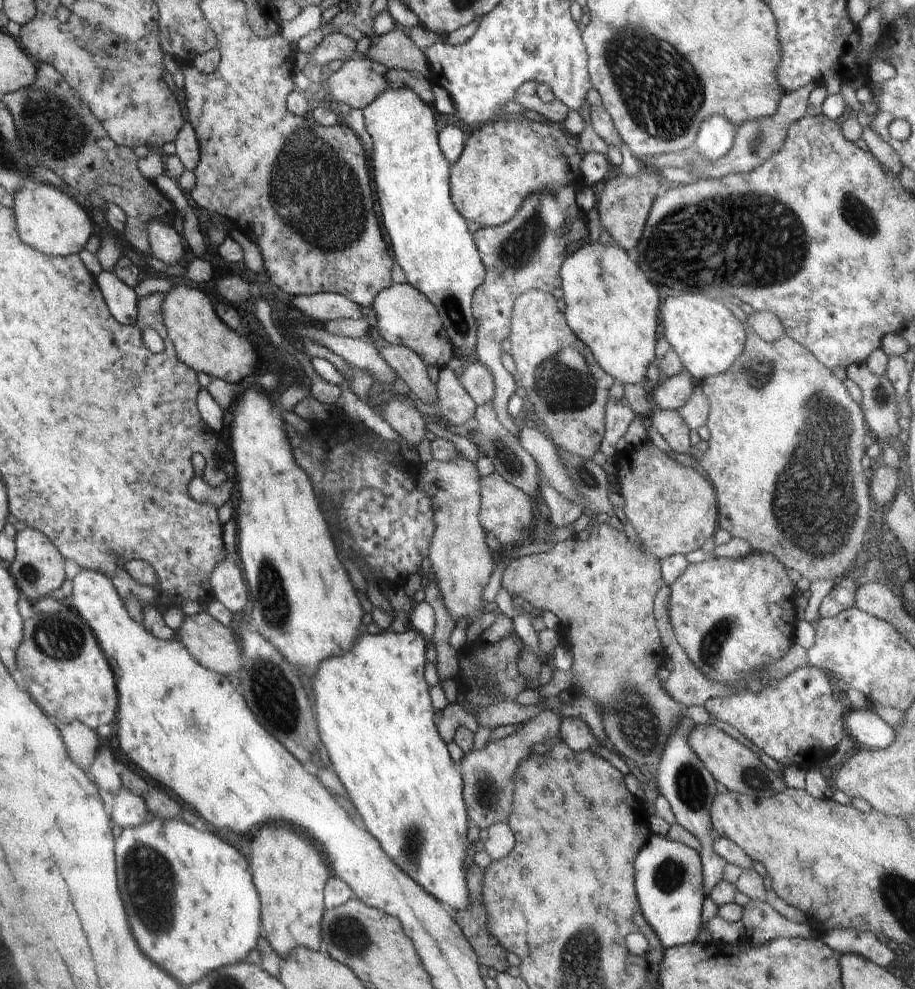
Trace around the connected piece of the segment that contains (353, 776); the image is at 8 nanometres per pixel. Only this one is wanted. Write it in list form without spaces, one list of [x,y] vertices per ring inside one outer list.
[[[416,629],[405,630],[401,633],[395,633],[390,630],[380,630],[379,634],[360,634],[357,640],[358,644],[345,655],[332,657],[322,661],[320,670],[314,677],[314,692],[316,692],[316,710],[318,710],[318,726],[319,735],[324,742],[326,750],[332,762],[332,770],[337,774],[340,782],[346,789],[346,795],[352,802],[356,814],[362,816],[366,830],[380,842],[382,850],[392,858],[392,862],[402,868],[410,878],[414,878],[416,882],[424,888],[428,894],[432,894],[434,898],[438,898],[440,902],[452,906],[452,910],[464,911],[470,906],[470,894],[468,894],[468,886],[466,886],[466,854],[468,854],[468,815],[466,805],[463,799],[463,780],[460,776],[458,766],[452,762],[447,744],[440,738],[436,725],[433,722],[435,708],[432,706],[428,688],[430,684],[423,677],[425,666],[427,663],[426,651],[429,642],[423,638],[422,634]]]

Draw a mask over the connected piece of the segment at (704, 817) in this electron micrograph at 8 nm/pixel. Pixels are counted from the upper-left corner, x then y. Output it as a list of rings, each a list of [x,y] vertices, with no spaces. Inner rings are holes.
[[[684,715],[680,718],[678,726],[674,728],[674,732],[670,734],[666,748],[662,750],[662,756],[658,760],[658,764],[653,767],[656,771],[656,780],[658,782],[658,791],[668,800],[672,814],[676,818],[676,824],[680,824],[684,830],[688,830],[696,840],[700,840],[700,856],[703,868],[703,891],[705,896],[709,896],[711,888],[722,880],[724,874],[724,866],[727,861],[720,857],[714,851],[714,842],[720,837],[718,832],[712,828],[710,824],[710,806],[716,794],[716,781],[706,766],[702,764],[702,760],[690,750],[690,742],[688,742],[688,734],[692,732],[696,724],[688,716]]]

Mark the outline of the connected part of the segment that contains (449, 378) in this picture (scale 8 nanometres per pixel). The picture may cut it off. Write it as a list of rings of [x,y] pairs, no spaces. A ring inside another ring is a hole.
[[[445,365],[439,369],[440,380],[435,385],[436,402],[412,398],[412,404],[422,416],[446,418],[452,424],[462,425],[468,418],[474,417],[477,406],[449,367]]]

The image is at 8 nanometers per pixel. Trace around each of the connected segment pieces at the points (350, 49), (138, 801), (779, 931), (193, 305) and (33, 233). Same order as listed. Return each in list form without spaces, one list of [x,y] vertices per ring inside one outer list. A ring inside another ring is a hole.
[[[340,32],[324,36],[322,42],[307,54],[308,60],[318,66],[328,65],[334,60],[348,61],[357,58],[356,42]]]
[[[122,789],[113,796],[112,824],[131,829],[148,823],[148,810],[142,797]]]
[[[750,899],[744,906],[741,921],[745,926],[745,936],[755,945],[775,938],[802,937],[812,938],[812,930],[808,921],[796,923],[788,921],[766,902],[760,899]]]
[[[176,281],[162,302],[162,322],[174,346],[178,360],[198,372],[229,383],[238,383],[258,368],[258,356],[251,342],[223,324],[204,292],[195,285]]]
[[[36,176],[26,178],[22,188],[14,192],[13,199],[11,210],[17,218],[17,232],[29,248],[44,255],[70,257],[79,255],[90,240],[94,228],[88,214],[72,197],[68,198],[64,192],[40,181]]]

